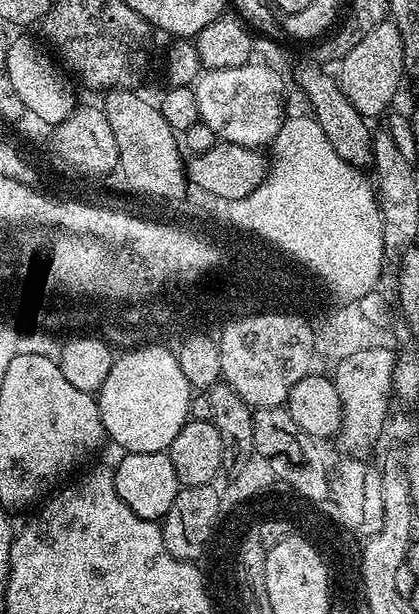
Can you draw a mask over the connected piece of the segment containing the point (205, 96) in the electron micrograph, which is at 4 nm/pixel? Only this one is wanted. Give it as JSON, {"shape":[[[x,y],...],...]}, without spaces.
{"shape":[[[259,63],[240,67],[223,67],[202,71],[194,83],[200,123],[203,123],[224,143],[263,148],[270,145],[280,132],[285,119],[284,75]]]}

